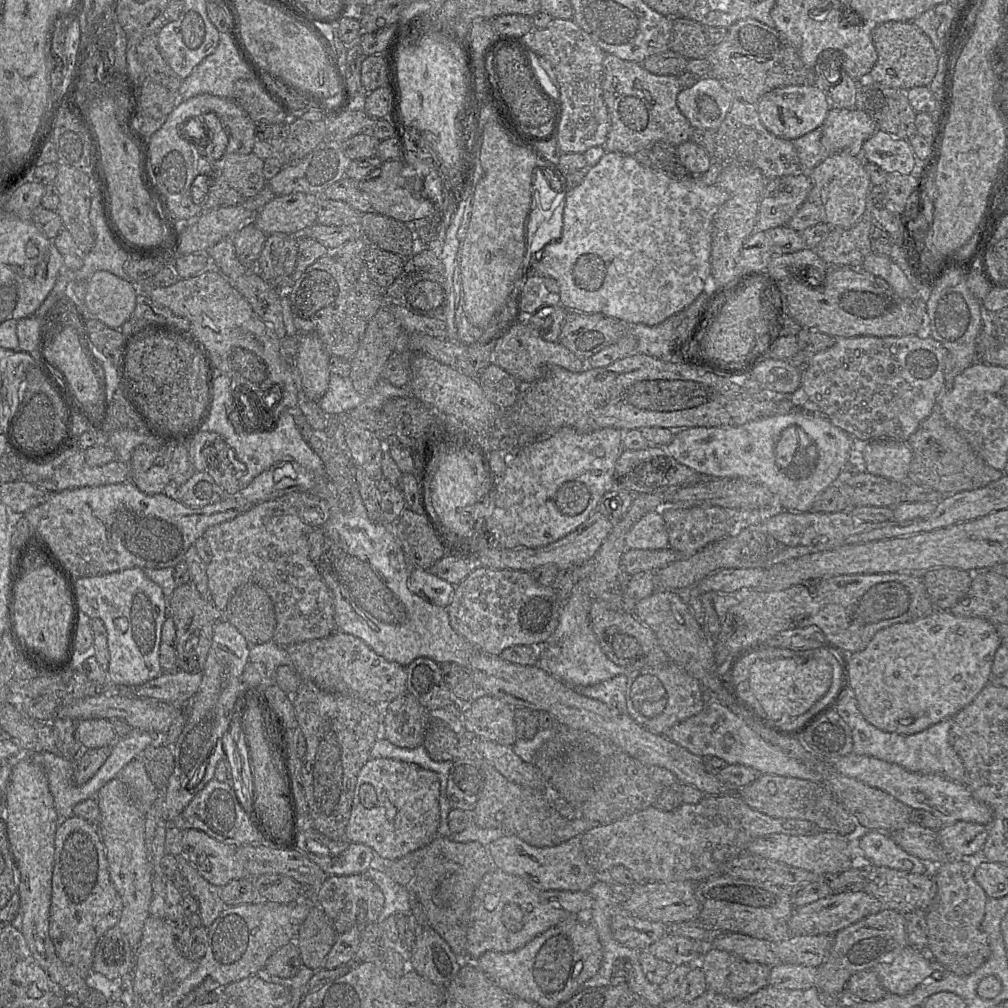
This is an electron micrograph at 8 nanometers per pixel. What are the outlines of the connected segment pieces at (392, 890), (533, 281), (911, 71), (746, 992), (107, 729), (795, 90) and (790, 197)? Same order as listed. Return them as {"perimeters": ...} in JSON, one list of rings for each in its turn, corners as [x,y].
{"perimeters":[[[[369,868],[363,875],[373,881],[384,896],[383,909],[375,923],[379,926],[390,916],[398,913],[412,914],[409,904],[409,889],[396,883],[386,870]]],[[[534,275],[526,281],[520,294],[520,308],[524,315],[532,315],[544,307],[560,305],[560,288],[550,277]]],[[[889,21],[878,25],[871,33],[877,61],[868,80],[905,90],[928,86],[938,69],[938,56],[930,38],[913,22]]],[[[706,947],[699,967],[704,972],[708,990],[733,1000],[744,999],[767,986],[771,970],[771,967],[765,964],[748,962],[734,954],[711,947]]],[[[87,719],[76,722],[76,739],[83,749],[112,745],[117,735],[108,719]]],[[[813,83],[774,88],[763,95],[756,106],[765,128],[787,140],[795,140],[821,127],[831,108],[826,92]]],[[[800,171],[767,180],[758,208],[755,230],[766,232],[769,229],[787,225],[798,208],[808,200],[811,188],[809,172]]]]}

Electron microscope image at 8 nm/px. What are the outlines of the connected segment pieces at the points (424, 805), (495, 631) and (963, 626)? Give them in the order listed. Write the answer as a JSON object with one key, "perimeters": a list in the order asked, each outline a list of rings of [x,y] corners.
{"perimeters":[[[[370,758],[360,769],[345,839],[372,848],[377,857],[392,863],[429,844],[439,826],[440,781],[437,774],[414,763],[391,758]]],[[[477,567],[455,586],[447,612],[458,635],[497,656],[511,646],[542,646],[558,625],[562,604],[552,587],[538,584],[530,572]]],[[[936,609],[929,616],[917,621],[896,623],[879,630],[864,650],[847,655],[846,659],[848,661],[850,683],[849,691],[856,698],[859,710],[864,718],[876,728],[885,732],[893,732],[904,735],[915,734],[939,723],[944,719],[955,716],[978,696],[978,694],[993,678],[992,664],[995,653],[1000,644],[1001,639],[995,627],[987,620],[978,617],[959,617],[953,615],[950,610]]]]}

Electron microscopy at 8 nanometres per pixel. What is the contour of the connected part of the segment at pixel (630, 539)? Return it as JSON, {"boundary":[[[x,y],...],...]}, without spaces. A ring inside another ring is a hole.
{"boundary":[[[660,511],[643,515],[627,532],[626,549],[659,550],[669,547],[666,526]]]}

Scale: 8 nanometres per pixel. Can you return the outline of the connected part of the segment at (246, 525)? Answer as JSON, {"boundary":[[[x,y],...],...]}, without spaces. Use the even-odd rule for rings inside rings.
{"boundary":[[[310,491],[306,492],[291,492],[283,495],[280,498],[265,501],[252,506],[249,510],[244,513],[234,517],[233,519],[211,526],[204,533],[203,538],[207,541],[211,550],[211,561],[206,565],[206,574],[208,580],[208,588],[210,592],[210,600],[215,605],[215,607],[222,613],[235,592],[235,590],[249,582],[259,585],[270,597],[275,611],[276,626],[272,641],[276,644],[287,647],[294,643],[305,642],[314,639],[320,639],[328,636],[335,631],[334,623],[334,608],[333,608],[333,597],[331,591],[326,586],[322,576],[316,569],[315,565],[309,556],[309,546],[308,546],[308,535],[310,531],[321,526],[329,517],[330,507],[326,500],[314,495]]]}

